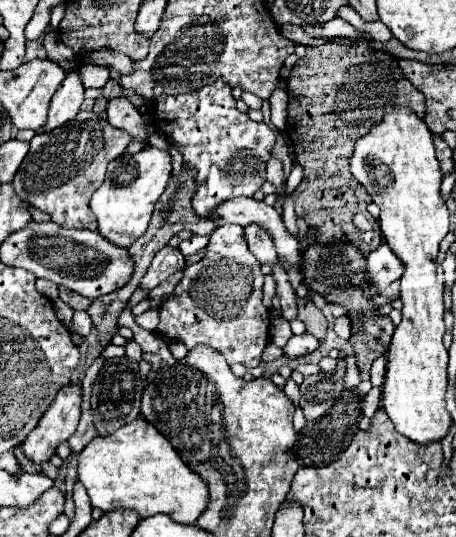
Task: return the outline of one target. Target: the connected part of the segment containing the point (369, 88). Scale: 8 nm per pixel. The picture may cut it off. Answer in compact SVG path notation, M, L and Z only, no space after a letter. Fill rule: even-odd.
M333 38L321 46L307 46L307 54L297 60L287 78L289 106L285 130L295 160L305 168L305 176L293 192L295 214L315 230L317 242L327 244L329 240L347 236L363 256L379 248L383 236L377 220L367 212L371 196L349 172L355 142L365 136L375 122L381 122L387 110L411 108L419 118L423 118L425 110L423 94L407 82L397 58L385 50L373 50L371 42L373 40L365 38L337 42L337 38ZM357 212L365 214L373 226L375 236L371 246L365 246L361 232L355 232L353 216Z

